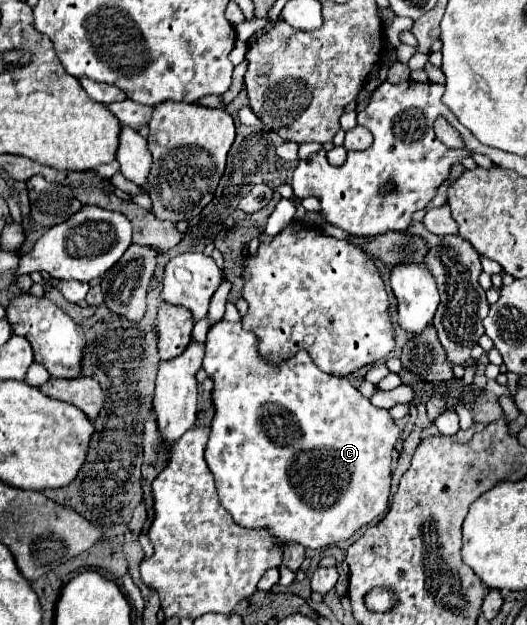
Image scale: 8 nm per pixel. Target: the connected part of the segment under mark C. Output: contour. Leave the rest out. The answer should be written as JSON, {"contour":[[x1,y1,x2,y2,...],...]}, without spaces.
{"contour":[[219,321,209,329,207,343,205,343,203,369,215,381,215,387,213,387,215,417,211,423,209,443,205,447,205,461,215,477,219,501,231,513,235,523,239,523,241,527,269,527,283,543,301,543,303,547,309,547,309,549,325,549,333,543,349,539,361,525,371,523,375,517,379,517,387,509,389,495,391,495,391,457,393,457,395,441,399,437,399,427,395,425,387,409,375,407,367,397,363,397,357,391,357,387,353,387,353,383,347,377,335,377,335,375,323,373,311,361,307,351,299,351,295,357,291,357,289,361,281,363,275,369,257,355,257,337,249,331,243,331,241,323,229,323,229,321]]}

